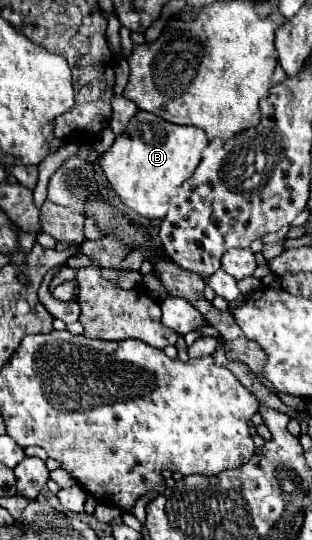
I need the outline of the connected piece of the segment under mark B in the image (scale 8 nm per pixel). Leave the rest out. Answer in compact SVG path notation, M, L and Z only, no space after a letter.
M138 110L124 132L118 134L114 144L100 156L98 164L128 208L144 218L164 218L170 198L178 186L192 176L206 146L208 138L200 128L170 124L156 114Z

